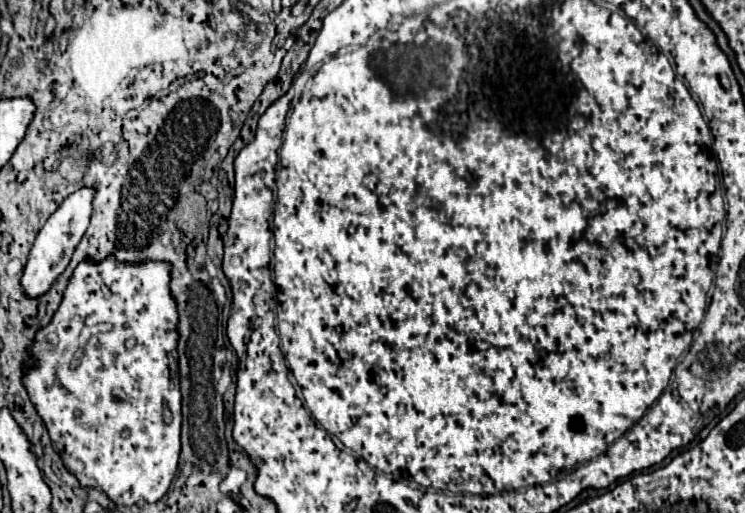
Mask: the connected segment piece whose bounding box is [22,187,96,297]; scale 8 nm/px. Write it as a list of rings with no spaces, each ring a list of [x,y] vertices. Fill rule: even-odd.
[[[80,187],[74,193],[70,193],[60,203],[60,207],[48,217],[48,221],[40,229],[40,233],[38,233],[32,249],[30,249],[28,263],[26,263],[26,269],[24,269],[24,275],[22,275],[22,287],[26,289],[26,295],[38,297],[38,295],[46,293],[50,289],[50,285],[56,281],[56,277],[66,269],[76,245],[80,243],[82,235],[88,229],[94,195],[96,195],[94,187]]]

